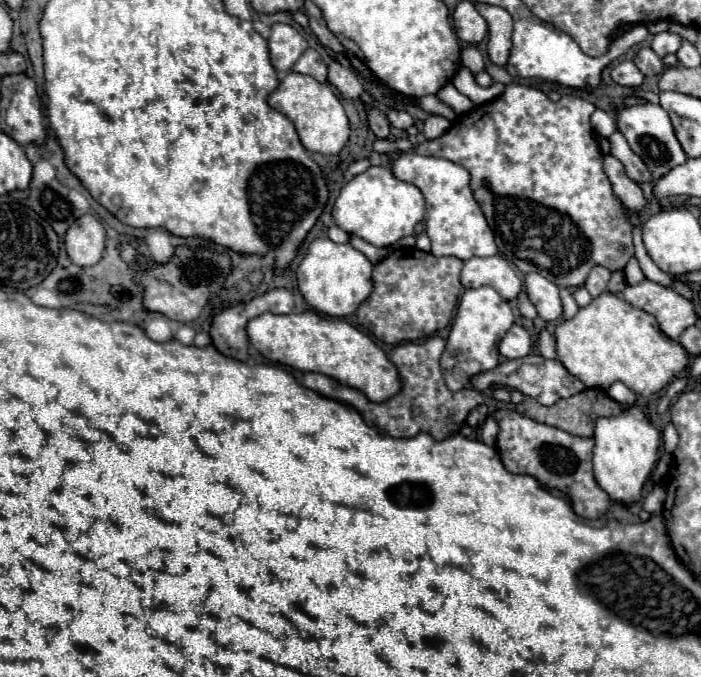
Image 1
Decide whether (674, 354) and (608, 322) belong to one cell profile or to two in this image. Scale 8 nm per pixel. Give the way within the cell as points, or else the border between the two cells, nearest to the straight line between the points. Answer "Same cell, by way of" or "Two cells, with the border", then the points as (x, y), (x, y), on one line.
Same cell, by way of (657, 346)

